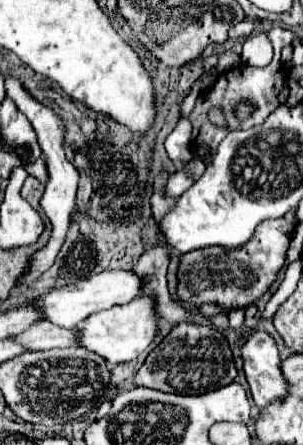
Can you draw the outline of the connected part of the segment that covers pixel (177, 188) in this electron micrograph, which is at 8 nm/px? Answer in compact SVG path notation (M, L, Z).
M182 167L182 169L178 169L174 175L170 175L168 185L166 185L166 195L178 199L178 197L180 197L186 189L190 189L192 185L194 185L194 179L188 175L186 167Z

